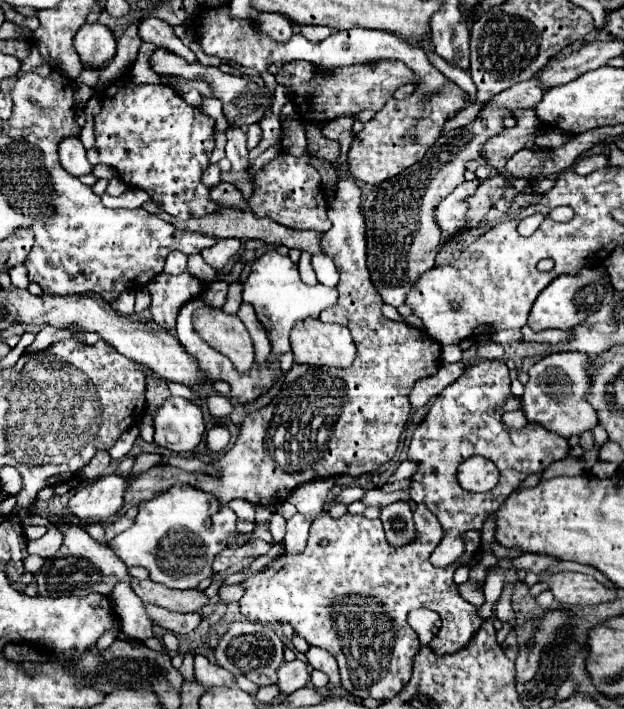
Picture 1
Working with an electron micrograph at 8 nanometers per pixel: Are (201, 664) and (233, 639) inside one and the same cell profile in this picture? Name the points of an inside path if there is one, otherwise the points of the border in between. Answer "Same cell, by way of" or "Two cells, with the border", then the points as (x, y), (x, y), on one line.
Two cells, with the border (217, 663), (218, 666), (225, 668), (236, 676), (249, 678), (259, 687)

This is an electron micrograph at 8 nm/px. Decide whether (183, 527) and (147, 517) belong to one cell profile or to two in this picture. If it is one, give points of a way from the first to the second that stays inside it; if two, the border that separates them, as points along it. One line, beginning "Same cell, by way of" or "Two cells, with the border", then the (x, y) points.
Same cell, by way of (164, 516)

